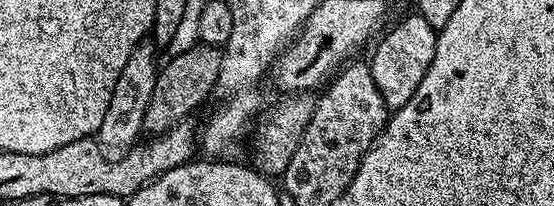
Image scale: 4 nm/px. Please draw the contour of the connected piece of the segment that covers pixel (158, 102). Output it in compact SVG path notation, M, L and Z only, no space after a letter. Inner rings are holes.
M198 43L189 51L175 54L158 68L155 79L155 95L147 103L144 132L149 135L160 135L168 129L174 129L180 121L192 118L193 112L214 92L219 79L222 50L215 46Z

